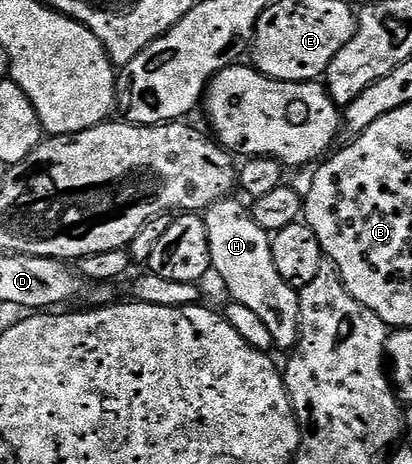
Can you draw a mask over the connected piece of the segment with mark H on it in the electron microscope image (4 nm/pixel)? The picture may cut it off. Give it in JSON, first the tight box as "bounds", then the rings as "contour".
{"bounds":[202,196,300,351],"contour":[[[229,196],[223,202],[216,202],[202,214],[210,240],[212,270],[224,281],[227,297],[238,304],[246,304],[246,308],[253,310],[262,324],[266,324],[273,347],[277,351],[291,351],[300,338],[300,295],[297,287],[282,280],[278,268],[274,268],[269,231],[258,228],[249,207],[234,199]]]}

